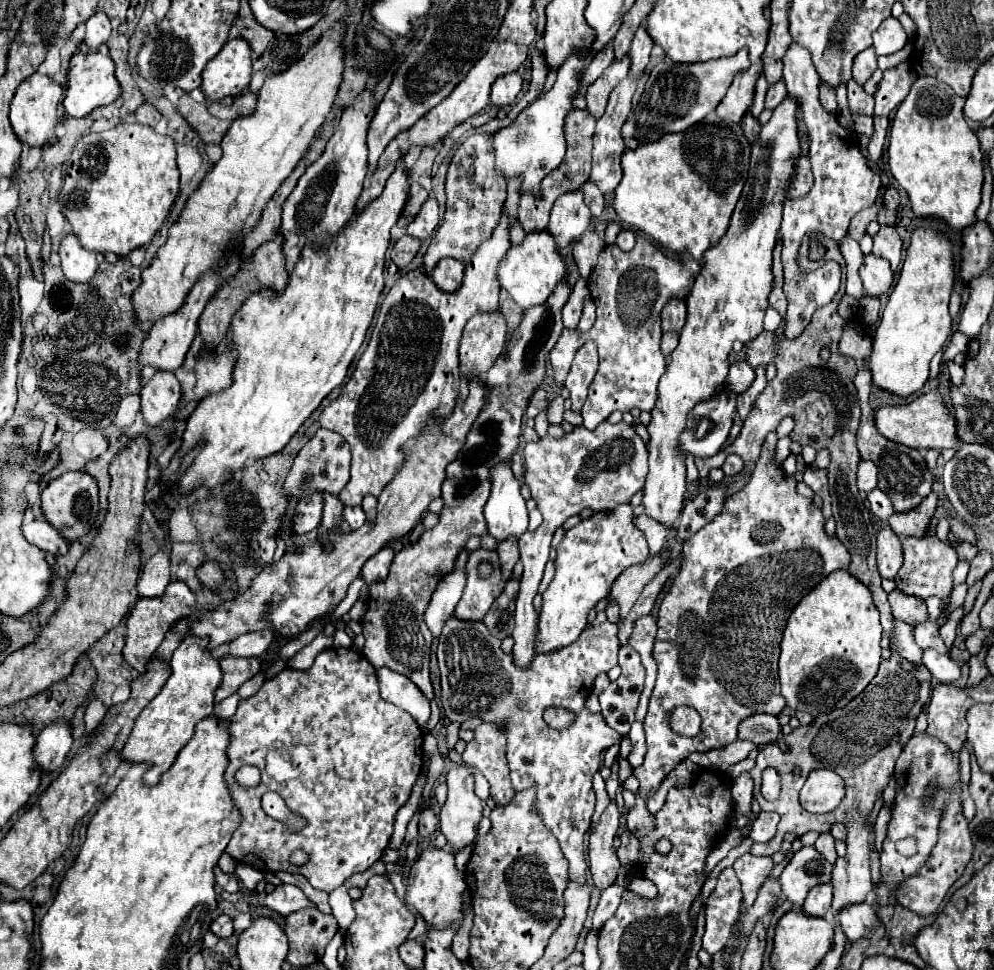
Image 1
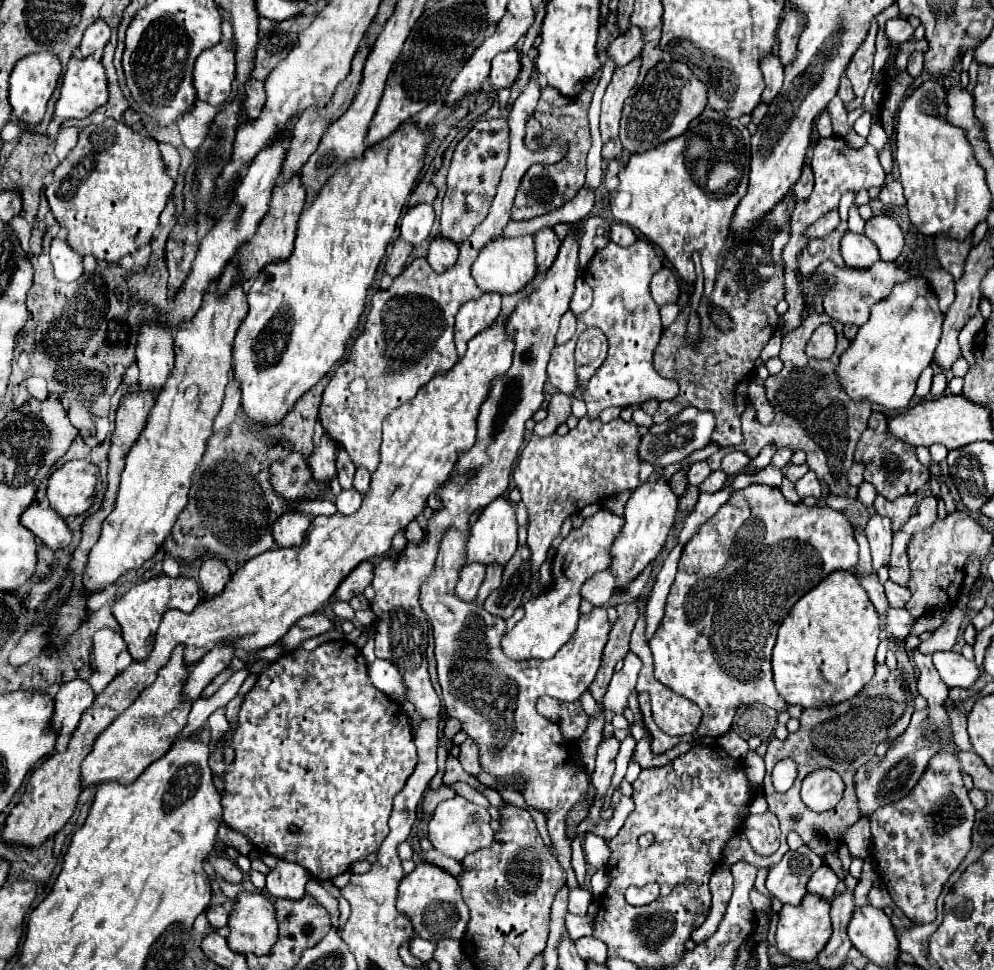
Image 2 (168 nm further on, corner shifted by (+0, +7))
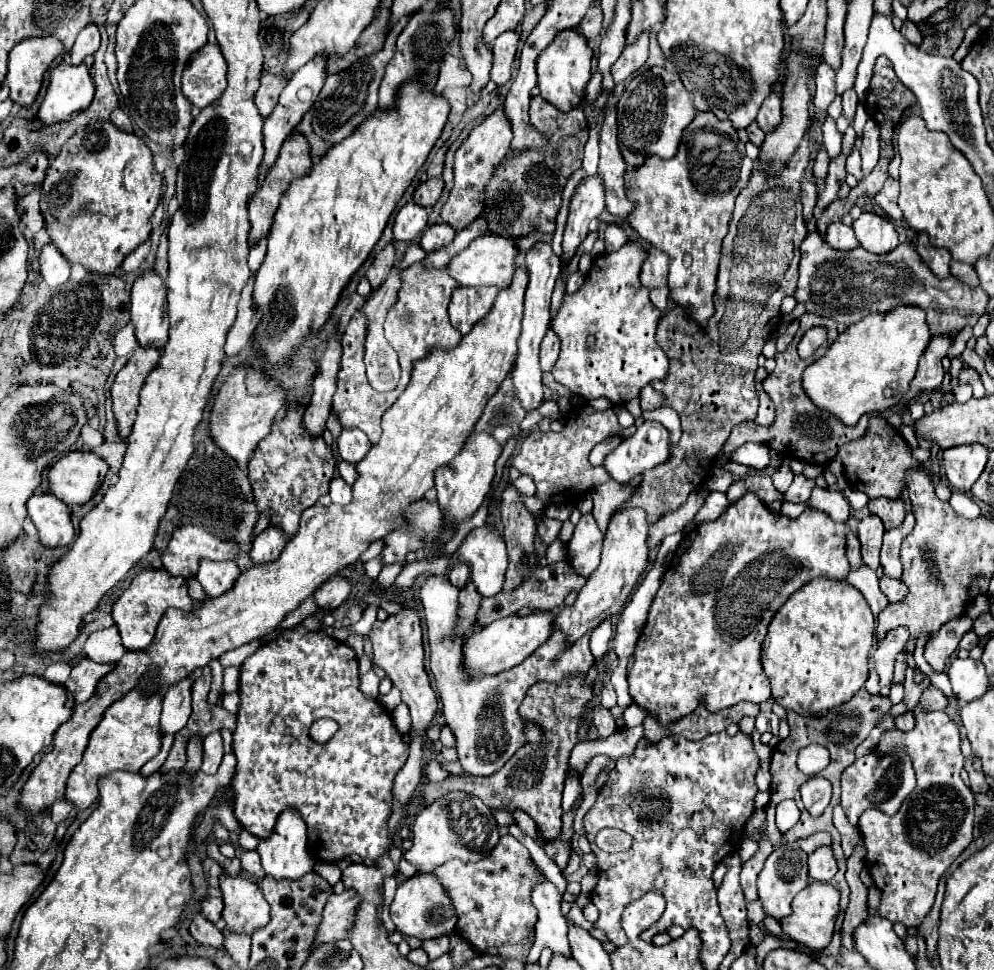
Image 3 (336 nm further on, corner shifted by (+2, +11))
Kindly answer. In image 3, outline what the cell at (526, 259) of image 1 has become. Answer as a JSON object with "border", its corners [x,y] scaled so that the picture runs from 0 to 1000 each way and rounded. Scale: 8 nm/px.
{"border":[[[488,241],[478,245],[478,249],[474,249],[468,258],[464,258],[462,262],[458,262],[458,266],[454,266],[454,270],[450,272],[450,278],[454,282],[454,287],[460,289],[460,293],[464,295],[512,295],[516,280],[518,280],[518,268],[520,264],[520,256],[518,249],[514,249],[514,245],[504,245],[504,243],[496,243],[496,241]]]}

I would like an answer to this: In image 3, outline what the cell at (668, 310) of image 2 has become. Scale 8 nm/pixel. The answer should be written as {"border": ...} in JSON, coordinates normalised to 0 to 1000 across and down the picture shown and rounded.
{"border":[[[657,297],[657,299],[653,299],[653,305],[655,305],[655,311],[657,311],[663,320],[669,320],[671,309],[673,309],[673,299],[671,299],[671,297]]]}

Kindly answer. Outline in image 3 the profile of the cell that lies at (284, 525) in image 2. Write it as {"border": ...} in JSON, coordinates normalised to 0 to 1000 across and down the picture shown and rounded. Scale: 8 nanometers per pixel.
{"border":[[[267,544],[257,557],[255,557],[255,563],[251,567],[251,575],[255,581],[269,581],[269,579],[275,579],[277,575],[281,575],[283,567],[287,565],[289,557],[285,553],[283,546],[279,544]]]}

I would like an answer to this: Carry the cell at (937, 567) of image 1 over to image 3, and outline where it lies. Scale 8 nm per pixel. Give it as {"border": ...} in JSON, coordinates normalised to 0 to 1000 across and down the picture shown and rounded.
{"border":[[[914,528],[906,542],[896,544],[894,548],[890,548],[888,565],[886,565],[886,586],[888,586],[890,594],[904,596],[904,592],[906,592],[904,561],[908,559],[908,555],[912,555],[912,551],[919,546],[919,542],[921,542],[921,534],[919,534],[919,528]]]}

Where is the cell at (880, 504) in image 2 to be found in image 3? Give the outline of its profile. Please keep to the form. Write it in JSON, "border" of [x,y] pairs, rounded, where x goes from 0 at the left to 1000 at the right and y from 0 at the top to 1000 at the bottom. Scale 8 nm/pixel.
{"border":[[[880,513],[872,520],[874,528],[884,532],[890,540],[890,546],[896,546],[904,542],[910,534],[910,520],[908,515],[892,515],[892,513]]]}

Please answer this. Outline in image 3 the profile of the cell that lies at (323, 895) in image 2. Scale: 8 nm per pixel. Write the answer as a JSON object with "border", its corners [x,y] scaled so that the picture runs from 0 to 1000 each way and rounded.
{"border":[[[353,915],[345,918],[343,922],[333,922],[329,932],[327,932],[325,948],[319,957],[313,979],[317,979],[321,973],[347,969],[349,959],[353,959],[353,955],[357,951],[357,942],[359,942],[361,932],[363,932],[363,926]]]}

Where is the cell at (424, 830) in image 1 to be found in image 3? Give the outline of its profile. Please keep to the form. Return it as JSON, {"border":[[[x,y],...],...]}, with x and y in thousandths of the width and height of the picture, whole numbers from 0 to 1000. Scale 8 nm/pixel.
{"border":[[[589,695],[568,699],[566,703],[540,703],[530,711],[528,722],[522,728],[522,738],[544,751],[544,767],[524,769],[502,796],[490,802],[478,802],[474,799],[450,800],[446,806],[430,806],[428,829],[438,827],[440,823],[450,821],[452,816],[466,814],[470,819],[482,821],[492,833],[510,837],[522,833],[530,837],[544,854],[546,864],[550,868],[558,866],[564,860],[564,819],[572,792],[572,777],[582,765],[582,748],[589,740],[591,730],[595,728],[595,722],[597,709],[589,703]]]}

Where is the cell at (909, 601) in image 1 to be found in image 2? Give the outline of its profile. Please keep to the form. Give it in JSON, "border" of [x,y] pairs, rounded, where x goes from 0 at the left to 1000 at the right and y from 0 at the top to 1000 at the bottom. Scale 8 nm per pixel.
{"border":[[[896,598],[890,600],[890,612],[892,612],[892,619],[894,619],[896,627],[910,627],[910,623],[916,616],[916,610],[912,608],[912,604],[904,604]]]}

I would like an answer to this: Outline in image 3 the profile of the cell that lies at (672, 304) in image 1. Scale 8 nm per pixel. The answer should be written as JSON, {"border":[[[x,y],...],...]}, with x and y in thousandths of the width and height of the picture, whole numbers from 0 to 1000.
{"border":[[[651,256],[651,268],[645,274],[645,291],[651,297],[671,295],[671,280],[673,280],[673,266],[661,256]]]}

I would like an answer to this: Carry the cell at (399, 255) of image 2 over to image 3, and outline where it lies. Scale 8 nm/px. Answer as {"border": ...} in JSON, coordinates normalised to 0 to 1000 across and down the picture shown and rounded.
{"border":[[[389,252],[379,264],[377,264],[377,268],[373,270],[373,274],[369,276],[369,289],[373,291],[373,297],[375,299],[379,299],[385,291],[387,291],[387,287],[389,287],[389,282],[393,280],[393,276],[395,276],[395,272],[397,272],[397,258],[395,258],[395,252]]]}

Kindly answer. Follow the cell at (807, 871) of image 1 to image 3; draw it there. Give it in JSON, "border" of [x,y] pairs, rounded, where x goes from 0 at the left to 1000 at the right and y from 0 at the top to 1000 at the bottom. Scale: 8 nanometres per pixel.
{"border":[[[802,868],[798,870],[788,870],[780,874],[774,885],[770,887],[770,893],[764,901],[762,913],[764,913],[764,928],[768,932],[770,944],[778,944],[782,951],[788,948],[790,944],[796,942],[796,928],[800,922],[804,922],[810,913],[814,911],[814,901],[812,901],[812,880],[804,874]]]}

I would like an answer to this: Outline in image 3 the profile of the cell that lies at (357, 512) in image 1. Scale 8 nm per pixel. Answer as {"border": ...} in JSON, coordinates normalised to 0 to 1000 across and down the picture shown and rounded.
{"border":[[[339,491],[339,493],[333,495],[331,511],[333,511],[335,520],[343,520],[343,522],[347,522],[349,518],[353,518],[353,501],[351,501],[343,491]]]}

